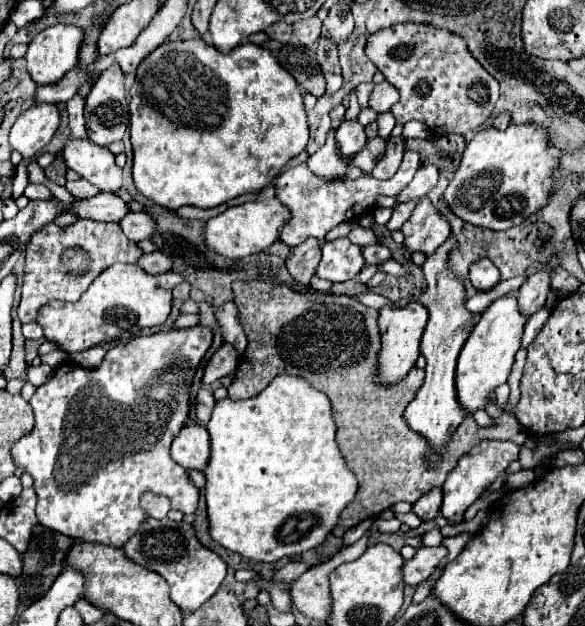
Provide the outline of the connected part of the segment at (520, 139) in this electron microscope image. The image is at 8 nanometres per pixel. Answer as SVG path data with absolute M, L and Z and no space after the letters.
M510 123L506 131L488 127L476 133L464 149L452 181L442 193L442 199L448 203L452 213L478 227L510 229L544 207L550 193L542 189L542 181L554 177L558 167L558 157L546 153L550 139L544 131L546 129L532 123Z

